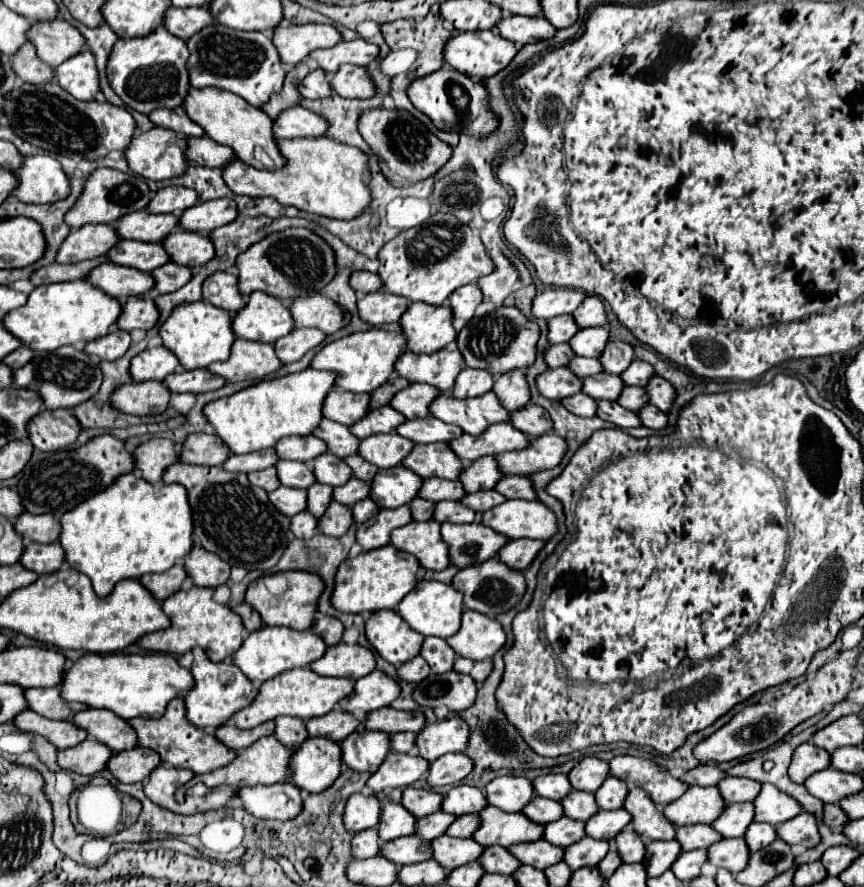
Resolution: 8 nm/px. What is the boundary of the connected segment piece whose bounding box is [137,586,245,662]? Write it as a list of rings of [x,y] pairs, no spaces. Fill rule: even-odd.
[[[187,586],[187,590],[181,588],[177,590],[177,594],[165,598],[161,608],[171,620],[171,626],[167,630],[141,636],[137,640],[139,646],[151,652],[167,652],[167,654],[183,654],[189,652],[193,646],[201,646],[211,662],[221,662],[227,656],[231,656],[245,638],[243,624],[241,618],[229,610],[229,606],[213,602],[211,596],[213,596],[213,588]]]

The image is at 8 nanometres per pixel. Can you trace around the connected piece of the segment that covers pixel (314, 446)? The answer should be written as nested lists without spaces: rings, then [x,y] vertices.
[[[305,436],[305,438],[283,438],[275,446],[277,456],[281,460],[301,460],[301,462],[311,462],[319,454],[323,454],[325,442],[315,438],[315,436]]]

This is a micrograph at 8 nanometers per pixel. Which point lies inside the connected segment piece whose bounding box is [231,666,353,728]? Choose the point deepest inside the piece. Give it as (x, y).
(301, 693)

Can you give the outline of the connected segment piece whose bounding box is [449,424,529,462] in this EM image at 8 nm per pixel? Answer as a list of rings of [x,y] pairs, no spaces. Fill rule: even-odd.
[[[497,424],[489,426],[485,434],[479,436],[469,436],[463,434],[461,438],[455,438],[449,442],[449,448],[465,462],[477,460],[479,456],[493,456],[499,452],[509,452],[509,450],[523,450],[529,444],[529,438],[515,430],[511,424]]]

